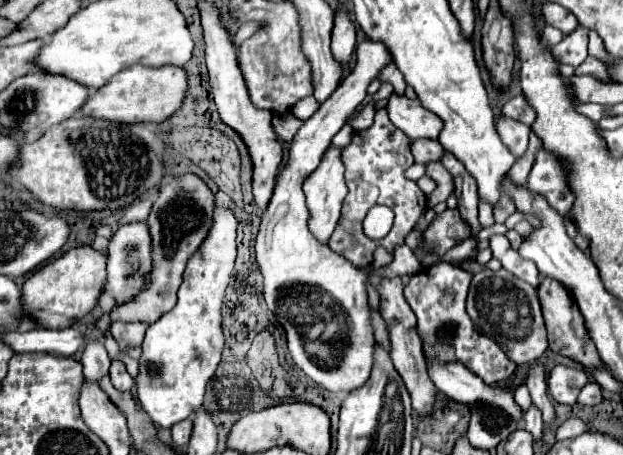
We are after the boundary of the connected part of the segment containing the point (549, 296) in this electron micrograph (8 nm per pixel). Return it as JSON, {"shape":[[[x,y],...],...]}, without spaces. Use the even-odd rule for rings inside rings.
{"shape":[[[545,277],[545,279],[541,279],[541,283],[537,287],[537,295],[539,295],[541,309],[543,309],[545,325],[549,331],[549,349],[553,349],[569,359],[575,359],[587,367],[601,367],[603,363],[597,355],[597,349],[593,347],[593,341],[587,337],[583,317],[579,313],[579,307],[575,305],[573,297],[569,295],[569,291],[561,283],[557,283],[557,279]]]}

